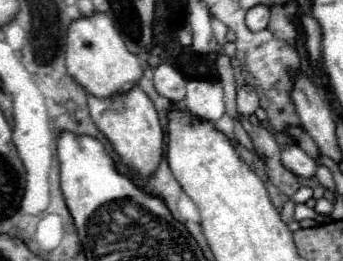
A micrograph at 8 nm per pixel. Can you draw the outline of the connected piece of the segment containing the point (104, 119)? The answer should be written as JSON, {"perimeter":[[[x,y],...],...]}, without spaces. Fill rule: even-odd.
{"perimeter":[[[134,87],[130,93],[122,97],[110,97],[110,99],[96,99],[90,95],[88,107],[94,125],[112,143],[122,163],[126,167],[132,167],[140,177],[152,177],[162,159],[164,131],[158,113],[154,109],[154,103],[148,99],[148,95],[140,87]]]}

